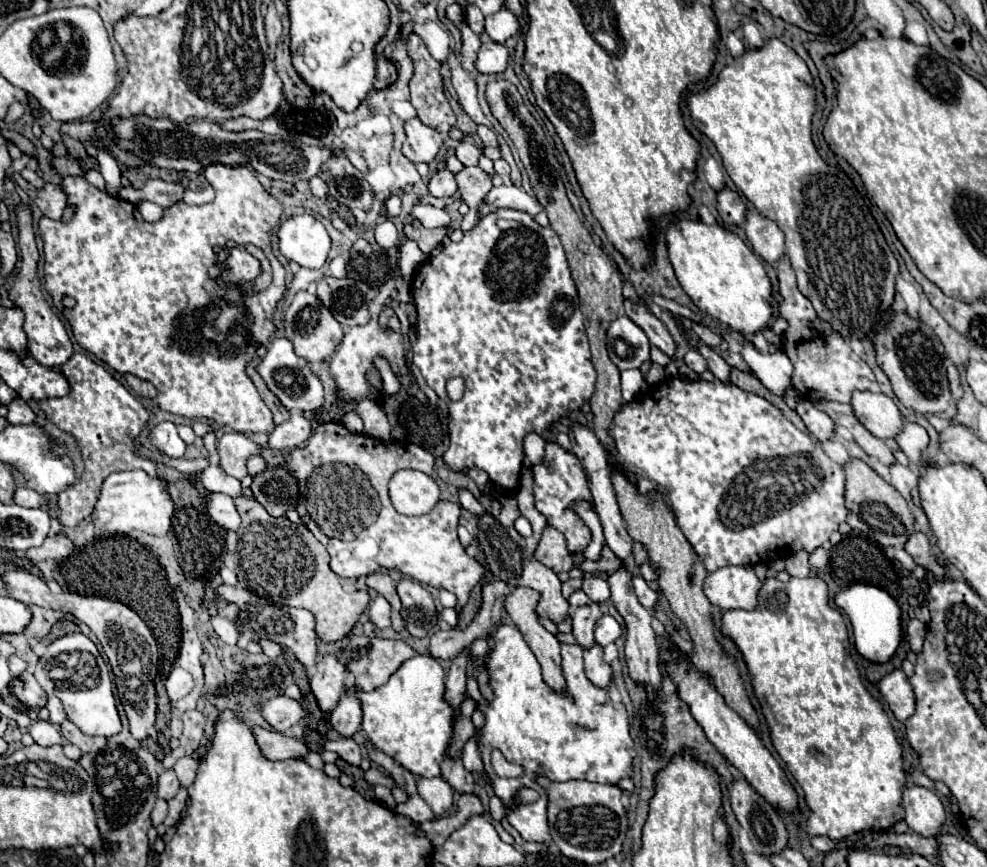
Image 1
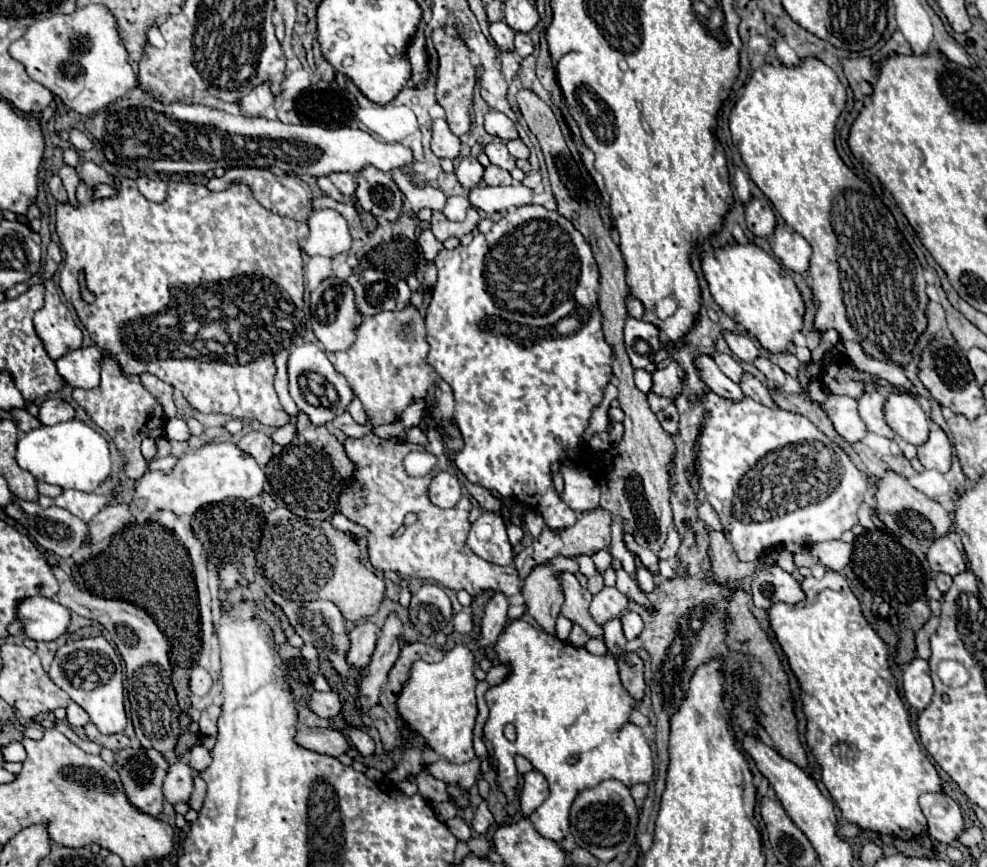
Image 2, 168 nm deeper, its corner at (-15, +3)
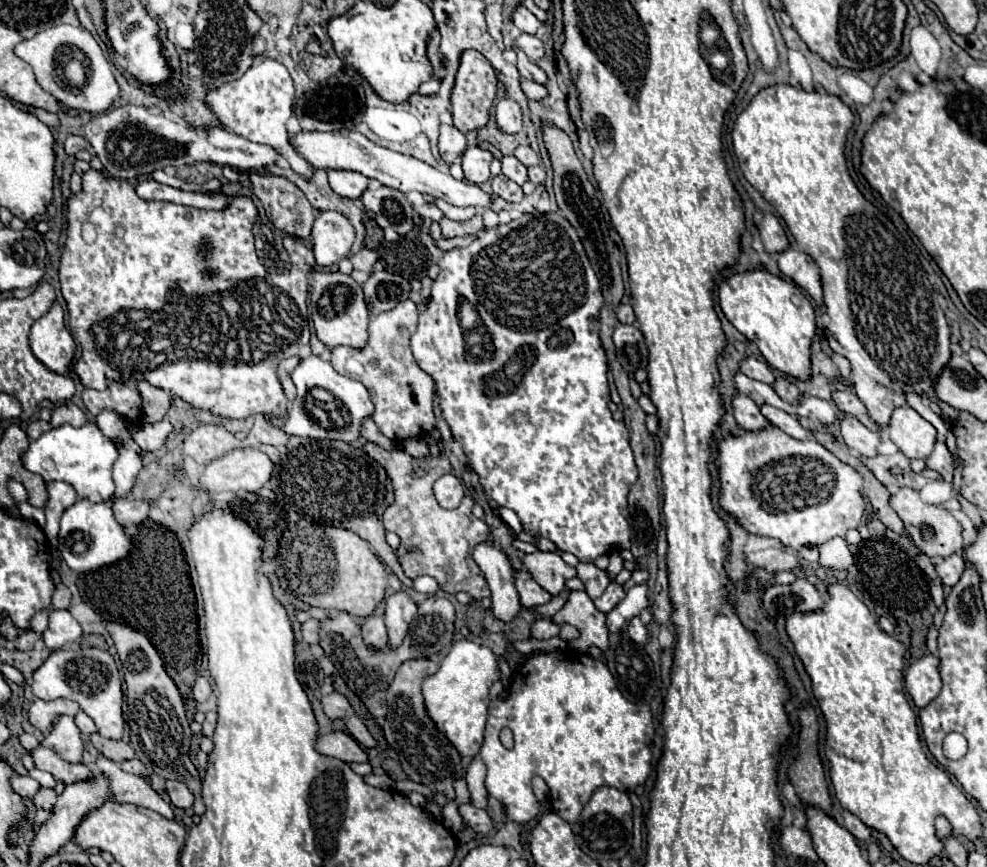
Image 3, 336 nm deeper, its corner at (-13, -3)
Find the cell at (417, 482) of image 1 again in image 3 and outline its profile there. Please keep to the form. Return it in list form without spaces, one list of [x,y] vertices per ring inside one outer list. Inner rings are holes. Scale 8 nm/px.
[[[445,474],[435,482],[435,498],[441,508],[445,508],[445,510],[457,508],[459,502],[463,500],[463,496],[465,496],[465,492],[461,486],[461,480],[453,474]]]

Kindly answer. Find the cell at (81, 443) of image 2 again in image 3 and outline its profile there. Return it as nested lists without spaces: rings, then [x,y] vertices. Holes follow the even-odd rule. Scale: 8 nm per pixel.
[[[85,424],[81,428],[59,426],[41,434],[33,440],[29,448],[21,454],[25,470],[39,474],[45,482],[61,480],[75,488],[77,498],[89,498],[91,502],[105,502],[115,494],[115,484],[111,478],[111,466],[117,460],[117,448],[113,440],[103,436],[95,424]]]

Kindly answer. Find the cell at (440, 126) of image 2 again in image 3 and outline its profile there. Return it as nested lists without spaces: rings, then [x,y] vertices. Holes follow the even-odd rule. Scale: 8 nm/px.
[[[441,126],[439,132],[439,154],[443,158],[443,162],[451,164],[457,156],[461,156],[465,152],[465,136],[455,128],[455,126]]]

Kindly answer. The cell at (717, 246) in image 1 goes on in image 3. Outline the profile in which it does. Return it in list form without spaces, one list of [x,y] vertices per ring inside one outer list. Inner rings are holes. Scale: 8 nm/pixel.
[[[769,270],[737,272],[719,282],[719,304],[727,320],[749,342],[755,342],[767,364],[799,380],[809,378],[811,340],[815,336],[815,312],[799,286],[787,282]]]

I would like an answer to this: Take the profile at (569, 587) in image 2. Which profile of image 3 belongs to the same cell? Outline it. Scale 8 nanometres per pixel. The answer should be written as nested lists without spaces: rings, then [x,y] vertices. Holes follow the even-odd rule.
[[[571,590],[565,606],[551,620],[555,624],[567,622],[579,630],[579,638],[569,642],[579,652],[587,652],[591,646],[597,646],[601,650],[609,648],[605,614],[597,612],[591,598],[583,590]]]

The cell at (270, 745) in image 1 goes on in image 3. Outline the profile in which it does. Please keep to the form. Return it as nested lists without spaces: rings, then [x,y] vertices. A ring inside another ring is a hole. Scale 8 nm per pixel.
[[[331,732],[319,736],[315,750],[323,756],[331,756],[343,762],[367,762],[367,752],[347,732]]]

